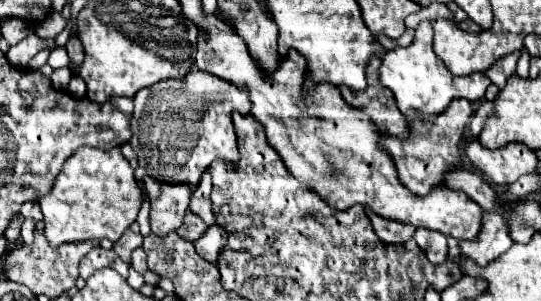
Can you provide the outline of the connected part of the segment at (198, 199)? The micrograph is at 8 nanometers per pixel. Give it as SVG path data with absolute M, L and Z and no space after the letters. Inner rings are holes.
M205 171L199 187L191 195L189 211L195 213L197 217L201 217L207 225L213 225L215 223L215 215L211 211L211 173L209 171Z

